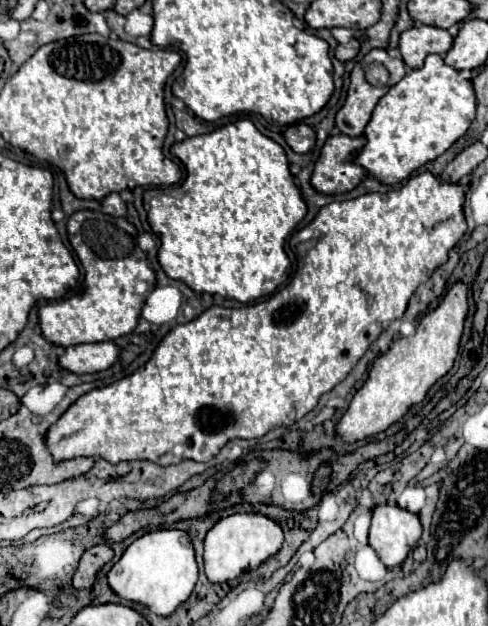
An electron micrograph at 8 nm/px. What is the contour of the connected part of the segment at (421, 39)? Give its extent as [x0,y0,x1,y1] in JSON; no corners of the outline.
[399,26,453,70]

